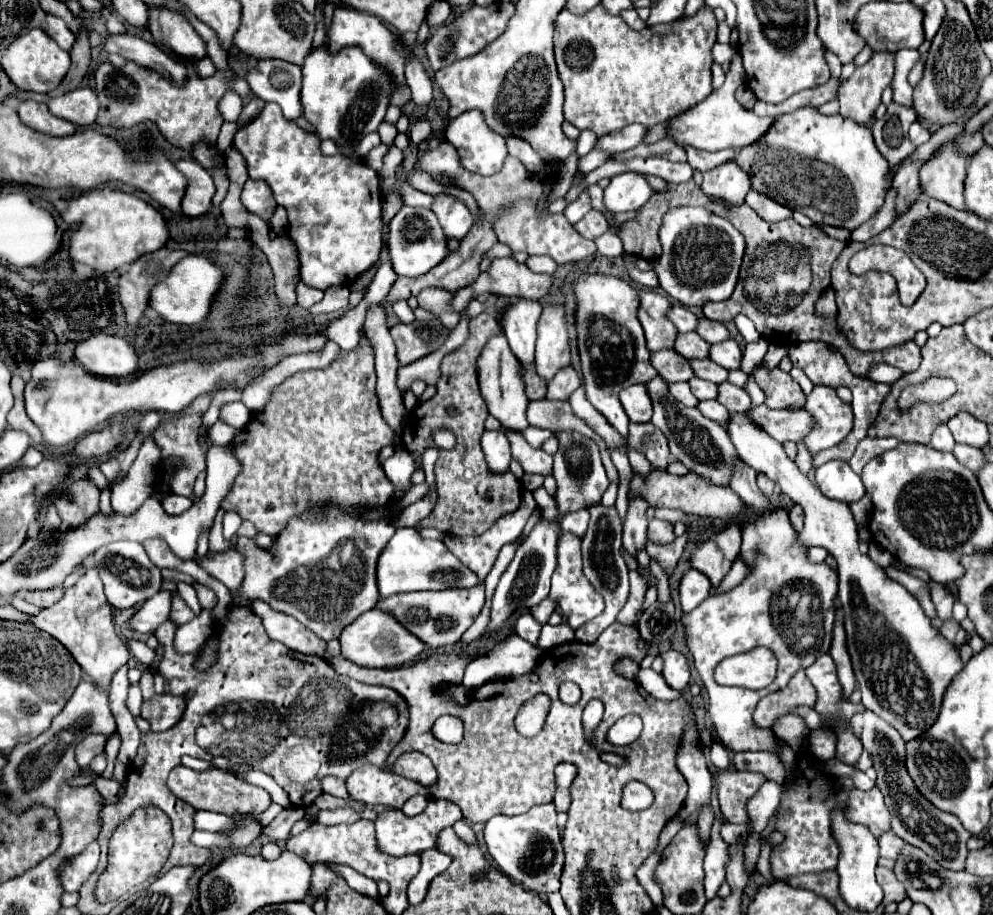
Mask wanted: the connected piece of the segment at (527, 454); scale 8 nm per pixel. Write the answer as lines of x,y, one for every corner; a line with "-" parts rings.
505,431
507,439
511,443
511,451
513,457
521,461
521,467
525,473
539,473
539,475
551,475
553,469
553,455
541,451
541,449
533,449
527,445
527,441
523,439
521,433
515,431

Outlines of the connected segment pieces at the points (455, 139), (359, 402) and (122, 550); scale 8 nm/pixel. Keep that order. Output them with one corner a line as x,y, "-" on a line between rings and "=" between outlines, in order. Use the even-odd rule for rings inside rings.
465,111
465,115
459,115
457,119
453,119
453,123
447,125
447,131
445,131
445,139
457,149
459,153
459,159
461,159
461,165
469,171
469,173
477,173
477,175
483,175
483,177
489,177
489,175
495,175
501,171
505,159
507,159
507,145
505,145
505,139
497,133
493,133
483,115
479,111
=
363,335
355,349
341,349
329,367
299,371
277,385
265,409
257,411
229,443
235,459
241,463
241,473
221,501
221,509
235,511
241,519
249,519
257,531
275,537
285,529
289,517
311,505
335,503
345,509
385,505
393,497
395,487
381,468
378,453
385,445
395,445
395,433
383,421
375,383
375,349
367,335
=
117,541
103,545
95,551
93,555
93,565
99,569
99,577
105,587
105,595
109,603
117,609
133,607
139,601
151,599
157,591
160,591
163,577
161,569
157,569
149,559
141,543
131,543
131,541
-
143,577
151,577
150,581
143,581

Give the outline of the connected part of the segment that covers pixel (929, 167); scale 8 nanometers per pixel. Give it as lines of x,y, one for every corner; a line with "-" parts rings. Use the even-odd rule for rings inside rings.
953,139
937,147
929,161
919,169
921,197
933,197
949,203
955,209
965,209
963,203
963,179
969,159
957,147

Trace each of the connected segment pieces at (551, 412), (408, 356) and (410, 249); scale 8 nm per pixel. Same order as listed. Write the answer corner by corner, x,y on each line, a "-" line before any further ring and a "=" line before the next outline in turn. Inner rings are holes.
541,399
541,401
531,401
529,403
529,409
527,409
527,421
529,425
533,427
539,427
539,429
549,429
551,433
581,433
589,439
593,439
597,445
599,445
599,451
601,451
601,461
605,465
605,471
607,471
607,477
613,479
613,475
617,475
617,469
607,453
607,447
603,443
603,439
593,431
589,429
585,423
581,423
581,419
577,419
571,411
571,405
565,401
565,403
547,403
547,399
=
415,321
413,325
397,323
391,329
391,337
397,347
399,363
409,365
419,357
439,349
447,339
447,331
439,321
433,321
433,323
=
401,207
391,219
389,233
389,255
393,271
399,277
419,277
433,269
447,255
447,237
441,231
437,217
425,207

